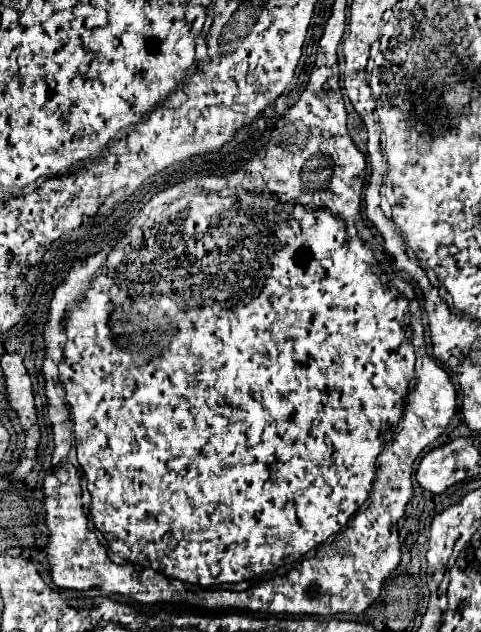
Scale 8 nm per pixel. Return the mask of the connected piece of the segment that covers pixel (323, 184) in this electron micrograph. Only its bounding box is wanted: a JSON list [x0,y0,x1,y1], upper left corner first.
[44,24,456,616]

